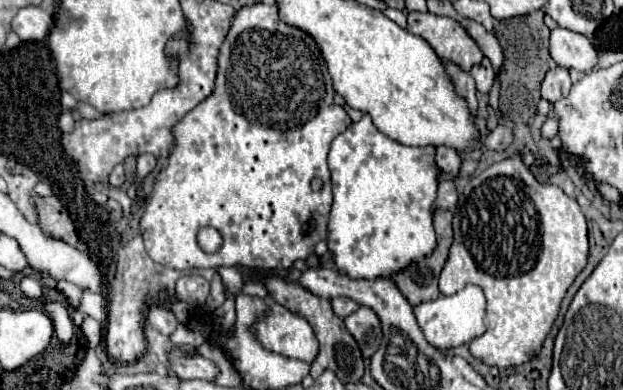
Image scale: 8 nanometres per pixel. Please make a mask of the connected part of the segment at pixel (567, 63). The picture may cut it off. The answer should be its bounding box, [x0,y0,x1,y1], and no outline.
[549,27,597,71]

